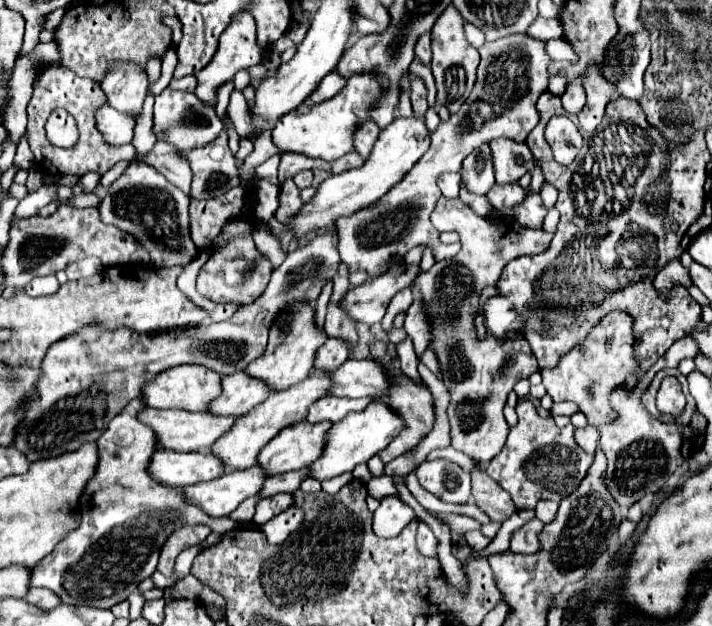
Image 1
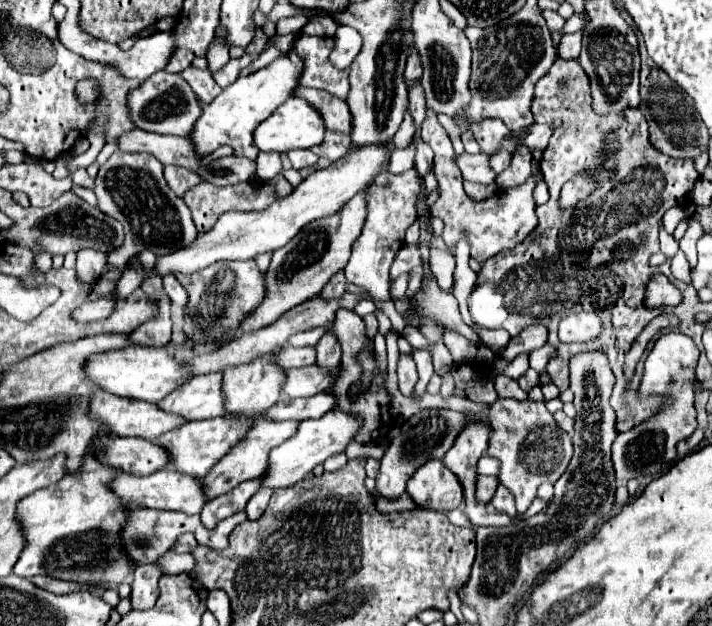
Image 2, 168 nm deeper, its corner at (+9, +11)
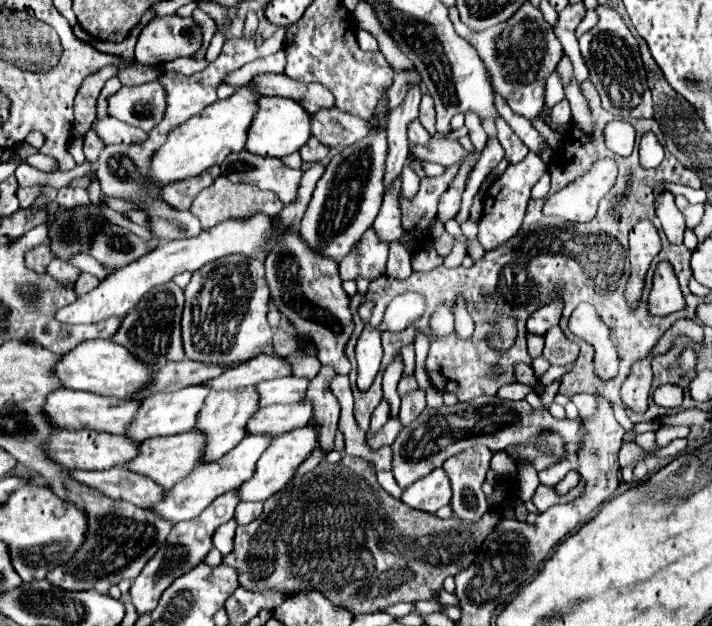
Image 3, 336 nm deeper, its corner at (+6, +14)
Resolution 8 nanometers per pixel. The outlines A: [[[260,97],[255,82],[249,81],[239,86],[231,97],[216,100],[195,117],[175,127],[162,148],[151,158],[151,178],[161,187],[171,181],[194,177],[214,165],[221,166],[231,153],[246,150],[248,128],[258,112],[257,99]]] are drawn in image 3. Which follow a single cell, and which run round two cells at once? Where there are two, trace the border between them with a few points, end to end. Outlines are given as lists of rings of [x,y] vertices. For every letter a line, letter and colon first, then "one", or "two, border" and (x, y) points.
A: one

